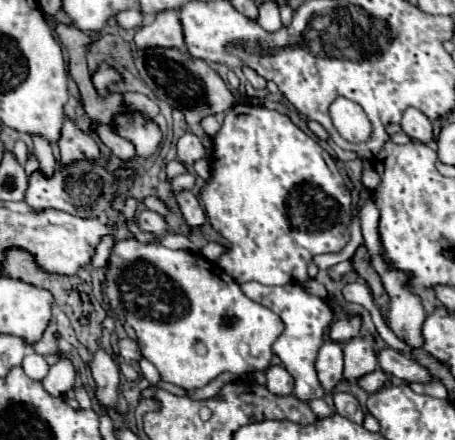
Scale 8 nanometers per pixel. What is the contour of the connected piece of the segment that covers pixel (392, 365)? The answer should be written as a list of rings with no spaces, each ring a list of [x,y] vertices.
[[[392,348],[376,350],[376,358],[378,358],[378,366],[386,374],[392,374],[404,382],[426,382],[428,380],[428,372],[424,366],[420,366],[418,362],[410,360],[408,356]]]

